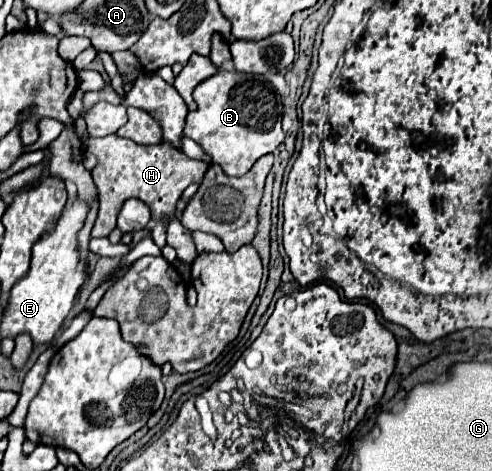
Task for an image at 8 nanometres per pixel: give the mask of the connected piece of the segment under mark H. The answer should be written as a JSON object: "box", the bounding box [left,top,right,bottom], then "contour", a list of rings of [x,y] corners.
{"box":[85,135,209,263],"contour":[[[107,135],[107,137],[89,137],[85,141],[85,149],[91,151],[97,157],[97,165],[93,173],[93,181],[99,189],[99,215],[97,221],[93,225],[91,237],[107,237],[115,227],[117,227],[117,215],[123,207],[123,203],[131,197],[139,197],[141,201],[145,201],[151,209],[151,217],[155,223],[159,223],[161,219],[169,219],[167,223],[167,245],[171,245],[177,251],[177,257],[181,261],[193,263],[193,259],[197,257],[197,249],[191,241],[189,231],[181,225],[179,217],[175,215],[177,209],[177,201],[181,197],[181,193],[191,185],[191,183],[201,183],[203,175],[209,167],[209,163],[199,161],[199,159],[191,159],[187,157],[181,149],[171,147],[171,143],[161,141],[157,145],[135,145],[131,139],[119,137],[115,135]]]}

